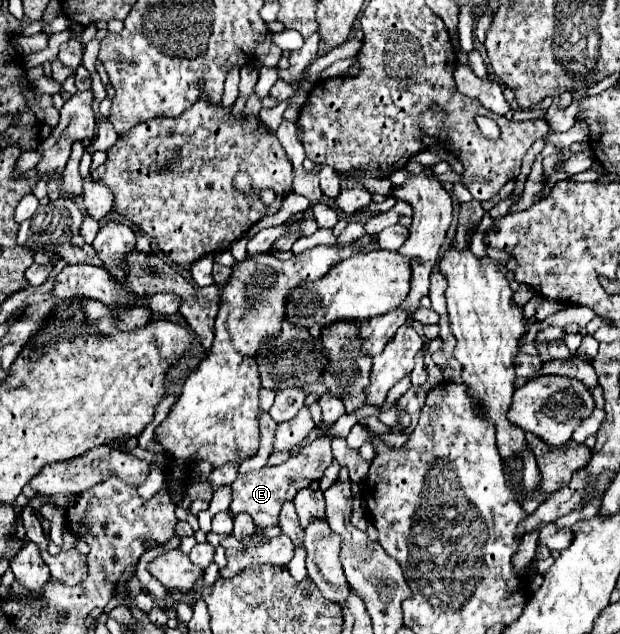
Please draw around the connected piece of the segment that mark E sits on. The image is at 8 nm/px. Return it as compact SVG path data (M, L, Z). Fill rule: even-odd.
M320 436L310 446L304 446L302 452L294 458L288 458L280 466L264 466L258 472L238 476L232 484L232 512L248 512L256 526L278 526L278 514L286 500L292 500L294 494L302 488L308 488L312 480L320 480L326 466L332 462L332 450L330 450L330 436Z

